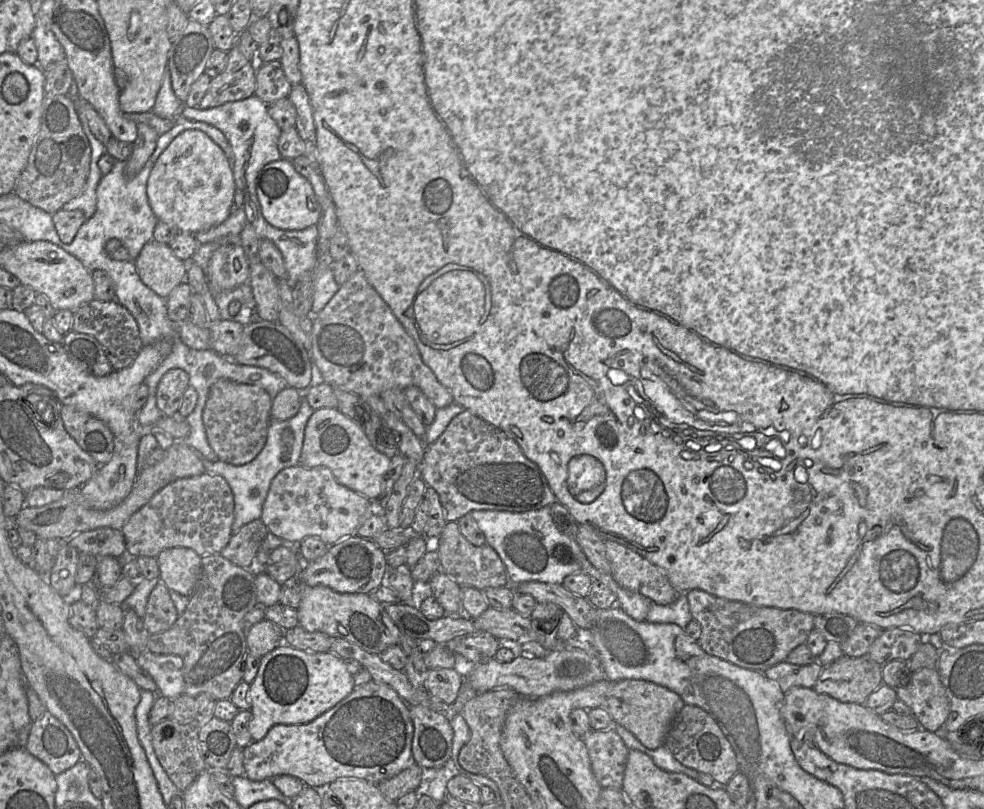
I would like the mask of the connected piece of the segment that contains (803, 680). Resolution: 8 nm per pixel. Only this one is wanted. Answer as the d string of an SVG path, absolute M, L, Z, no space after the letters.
M785 661L766 669L764 675L775 681L783 693L791 687L813 688L823 666L815 661L809 665L796 665Z

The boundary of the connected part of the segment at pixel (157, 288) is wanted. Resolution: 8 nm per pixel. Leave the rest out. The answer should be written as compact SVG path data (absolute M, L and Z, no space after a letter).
M155 240L142 247L134 263L142 282L164 299L186 278L186 263L178 259L168 245Z

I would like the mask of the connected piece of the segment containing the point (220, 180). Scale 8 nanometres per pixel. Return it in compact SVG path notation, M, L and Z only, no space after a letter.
M186 130L170 143L153 163L146 185L156 218L190 234L223 223L231 214L235 191L233 172L224 152L199 130Z

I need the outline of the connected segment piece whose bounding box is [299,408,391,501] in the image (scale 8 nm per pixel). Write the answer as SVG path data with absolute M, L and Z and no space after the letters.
M320 408L310 416L304 433L299 464L305 467L326 466L336 480L370 501L379 500L384 475L391 459L379 452L363 429L337 408Z

